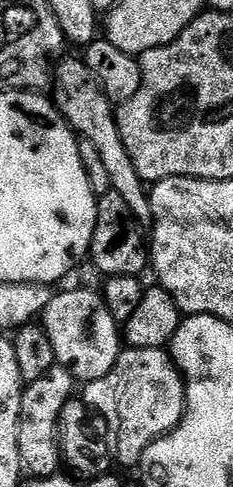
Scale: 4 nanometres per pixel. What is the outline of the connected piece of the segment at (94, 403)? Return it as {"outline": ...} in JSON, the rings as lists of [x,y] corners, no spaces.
{"outline":[[[128,347],[121,350],[120,356],[116,358],[114,369],[106,373],[98,381],[87,384],[83,388],[82,398],[84,406],[96,411],[104,418],[104,431],[108,434],[106,446],[109,456],[116,459],[124,467],[135,468],[141,457],[146,453],[148,446],[156,439],[164,435],[172,434],[172,430],[179,425],[184,416],[184,377],[181,375],[176,364],[172,362],[171,354],[164,349],[134,349]]]}

